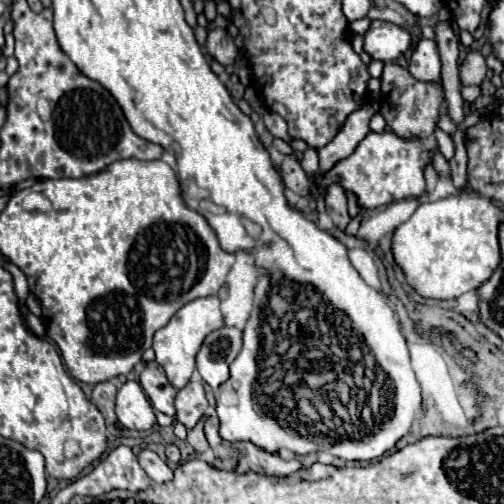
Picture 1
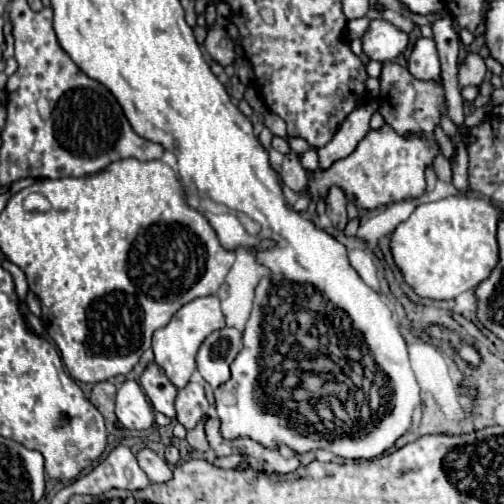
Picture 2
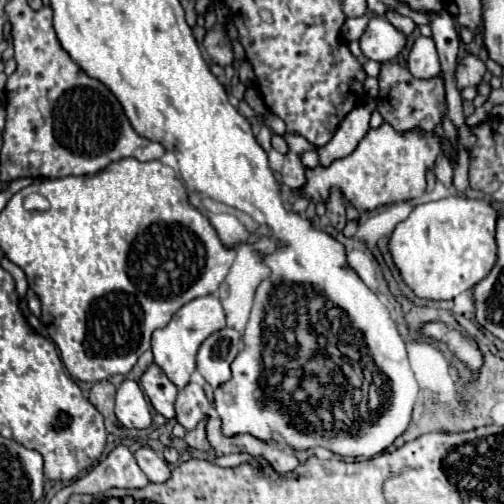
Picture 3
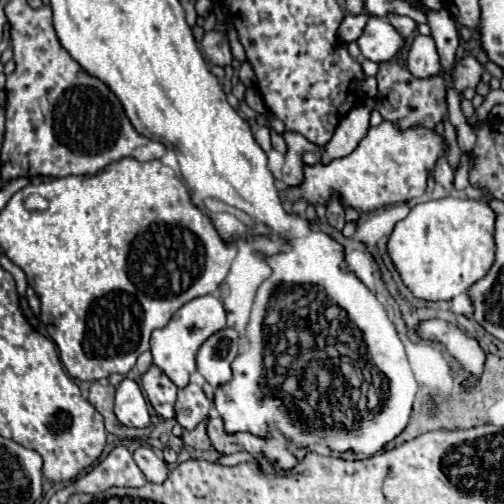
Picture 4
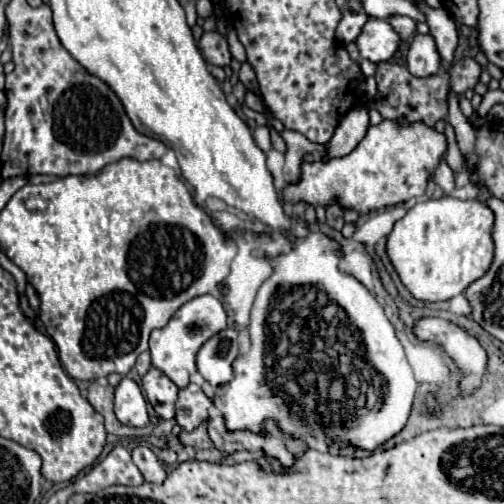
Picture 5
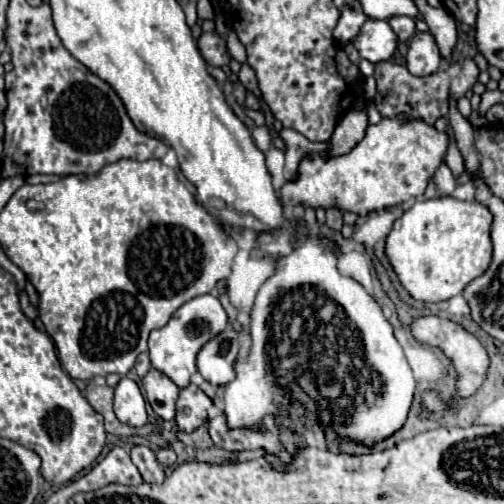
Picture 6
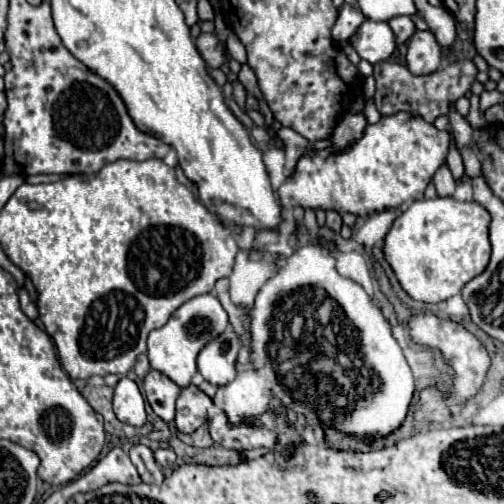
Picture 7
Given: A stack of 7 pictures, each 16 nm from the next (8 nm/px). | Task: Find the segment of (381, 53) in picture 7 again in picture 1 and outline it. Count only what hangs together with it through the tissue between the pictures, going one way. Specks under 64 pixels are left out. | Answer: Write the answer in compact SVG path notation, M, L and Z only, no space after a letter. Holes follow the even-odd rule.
M372 20L372 26L364 36L364 50L374 60L394 62L410 48L412 48L412 34L406 28L396 26L392 22Z

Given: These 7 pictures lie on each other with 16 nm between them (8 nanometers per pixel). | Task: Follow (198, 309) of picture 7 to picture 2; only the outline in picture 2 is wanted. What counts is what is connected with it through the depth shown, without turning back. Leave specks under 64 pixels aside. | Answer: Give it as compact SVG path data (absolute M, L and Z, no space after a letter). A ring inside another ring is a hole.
M204 296L204 298L196 298L188 304L184 304L174 316L172 320L154 332L152 338L152 350L154 350L154 360L156 364L160 364L168 376L168 380L176 386L176 388L184 388L192 376L192 372L196 370L196 352L200 348L200 344L204 342L204 338L214 332L224 328L224 316L220 310L220 300L218 296Z

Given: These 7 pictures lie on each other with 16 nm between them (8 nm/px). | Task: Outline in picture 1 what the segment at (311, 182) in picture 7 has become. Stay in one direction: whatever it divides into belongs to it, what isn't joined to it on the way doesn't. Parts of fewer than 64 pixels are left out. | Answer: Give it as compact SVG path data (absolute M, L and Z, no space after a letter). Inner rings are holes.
M390 128L382 134L370 132L358 148L344 160L340 160L328 174L320 178L320 186L326 188L332 182L342 184L346 192L358 196L360 208L376 208L404 198L420 198L424 194L422 166L432 158L432 150L426 150L420 140L402 140ZM408 150L408 156L406 156Z

